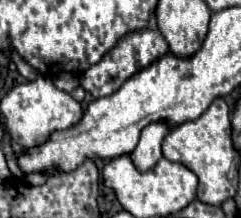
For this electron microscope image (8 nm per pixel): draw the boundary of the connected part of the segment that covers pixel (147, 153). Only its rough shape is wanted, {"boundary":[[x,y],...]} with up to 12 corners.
{"boundary":[[149,124],[131,152],[135,166],[145,172],[159,162],[163,136],[171,128]]}

